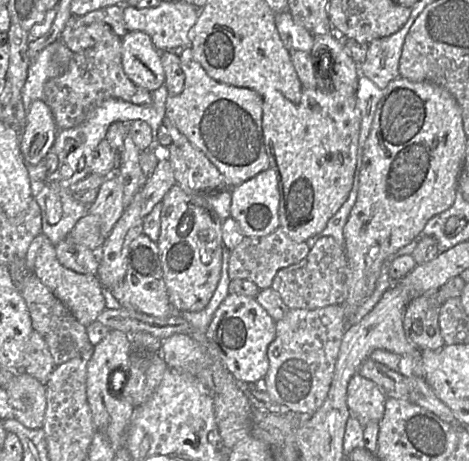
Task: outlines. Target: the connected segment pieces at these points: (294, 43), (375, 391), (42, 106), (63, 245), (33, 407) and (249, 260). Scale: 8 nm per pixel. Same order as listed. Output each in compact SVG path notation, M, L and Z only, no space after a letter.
M288 10L276 13L275 24L282 42L289 51L311 52L314 35L298 25Z
M356 373L347 387L347 406L362 424L379 422L384 415L384 392L371 380Z
M35 100L26 113L24 129L19 139L25 163L37 165L53 146L58 130L47 103Z
M70 238L61 240L54 247L61 265L79 274L97 276L100 265L98 252L73 243Z
M16 372L4 387L13 418L29 429L43 426L46 410L46 388L25 372Z
M278 228L269 235L248 237L230 251L228 274L230 280L241 279L254 282L260 290L271 288L272 282L279 270L297 264L309 253L306 242L295 242Z

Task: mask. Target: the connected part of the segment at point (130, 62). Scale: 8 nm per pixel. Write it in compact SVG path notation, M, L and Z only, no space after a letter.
M128 31L121 43L123 70L135 85L153 92L165 84L161 52L146 33Z

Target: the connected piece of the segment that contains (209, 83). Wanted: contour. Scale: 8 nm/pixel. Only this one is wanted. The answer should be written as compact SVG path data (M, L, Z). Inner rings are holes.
M189 47L181 49L178 55L185 76L184 89L179 95L168 96L166 121L174 125L196 149L209 159L223 175L230 188L267 170L270 163L264 145L262 96L251 89L222 84L210 78L196 61Z

